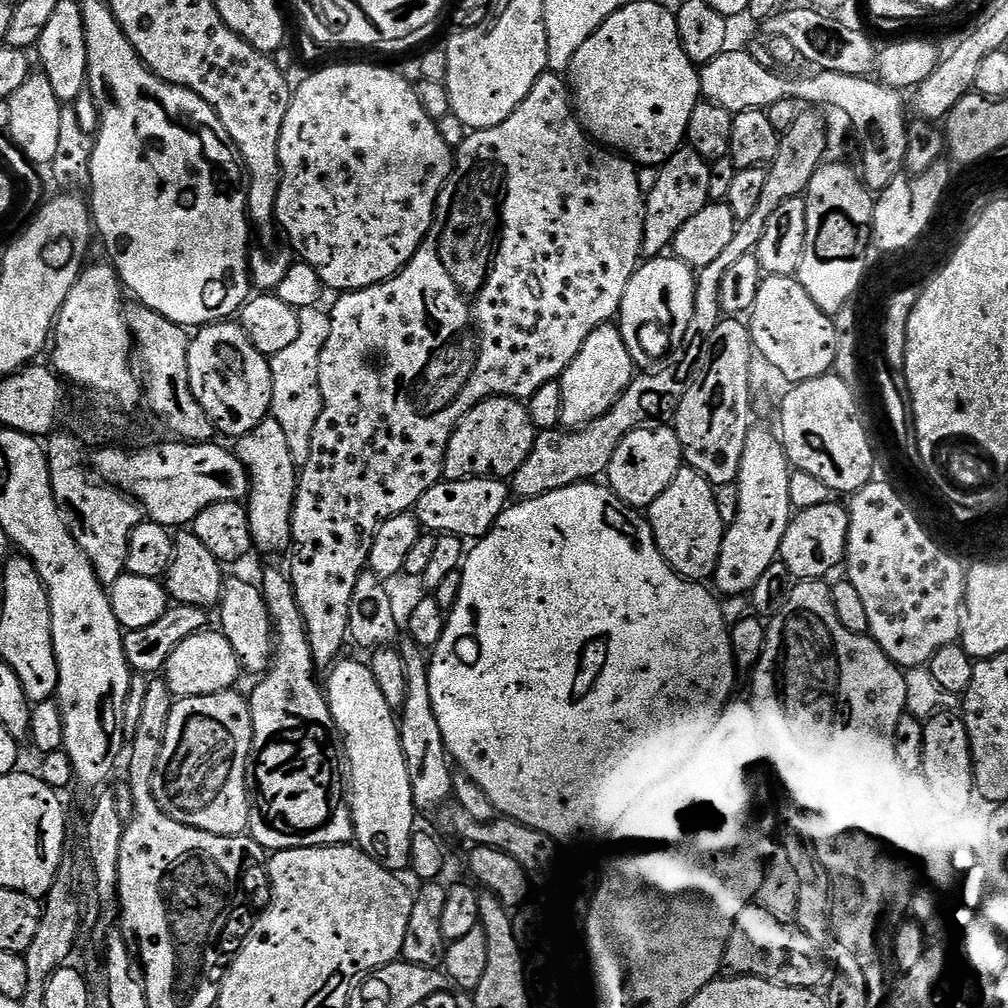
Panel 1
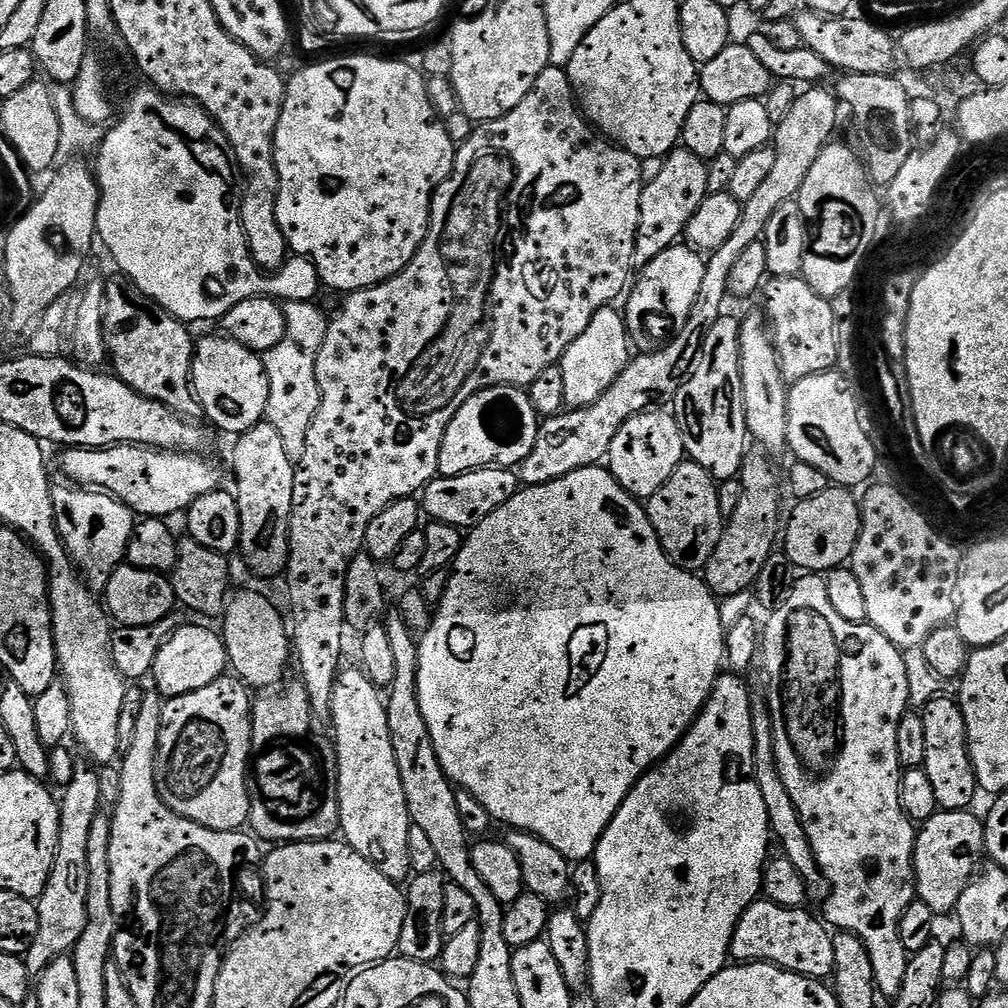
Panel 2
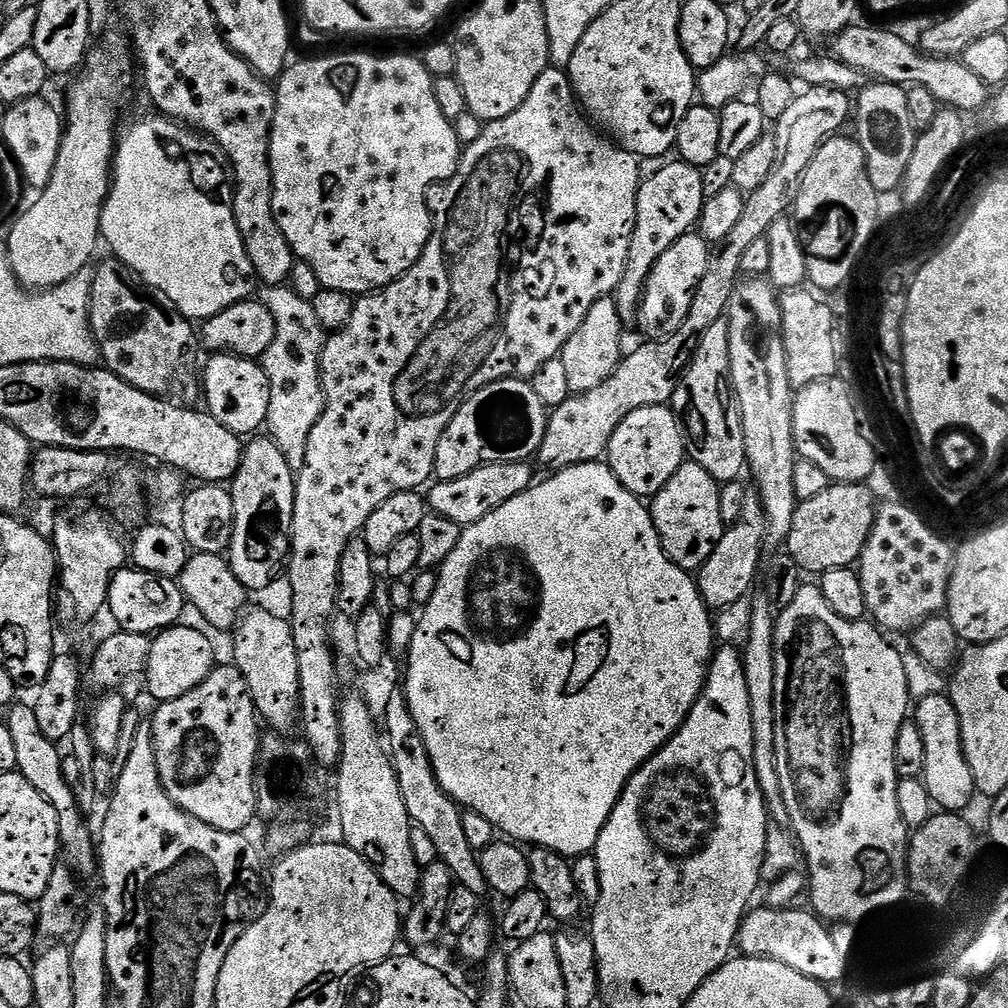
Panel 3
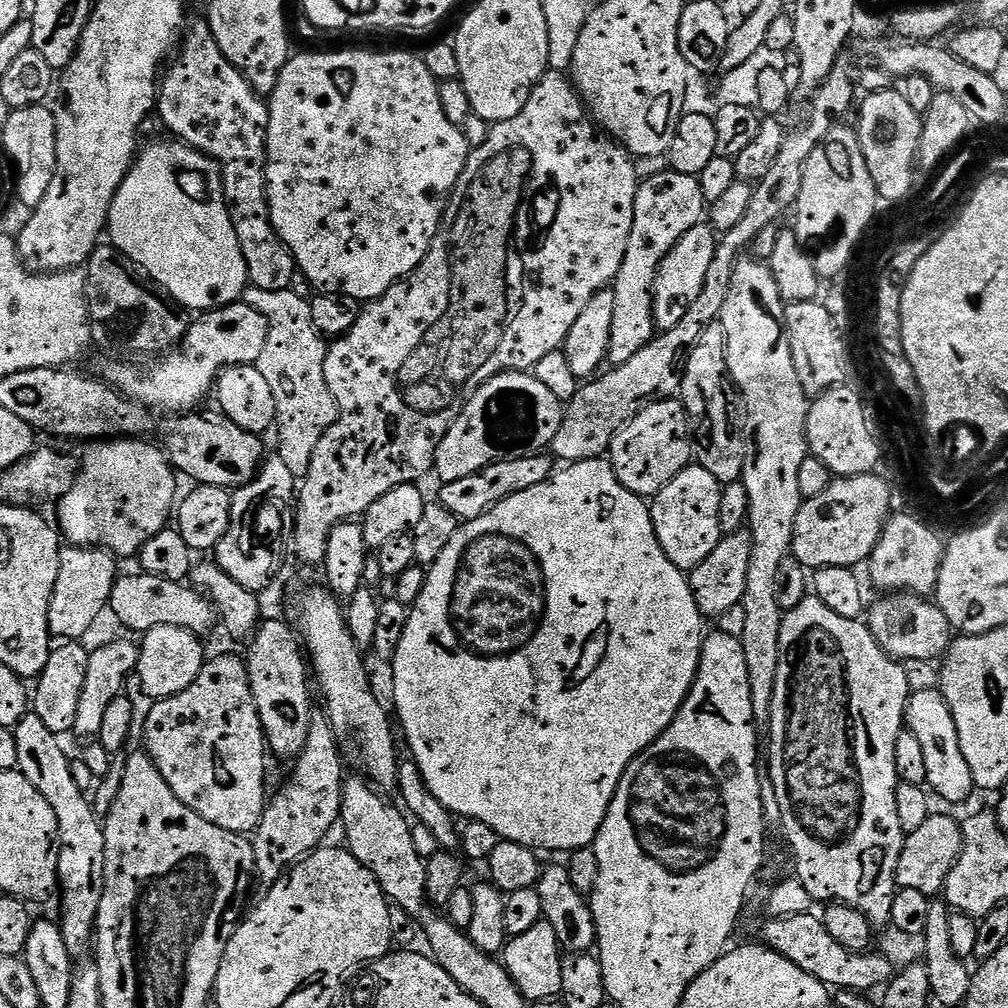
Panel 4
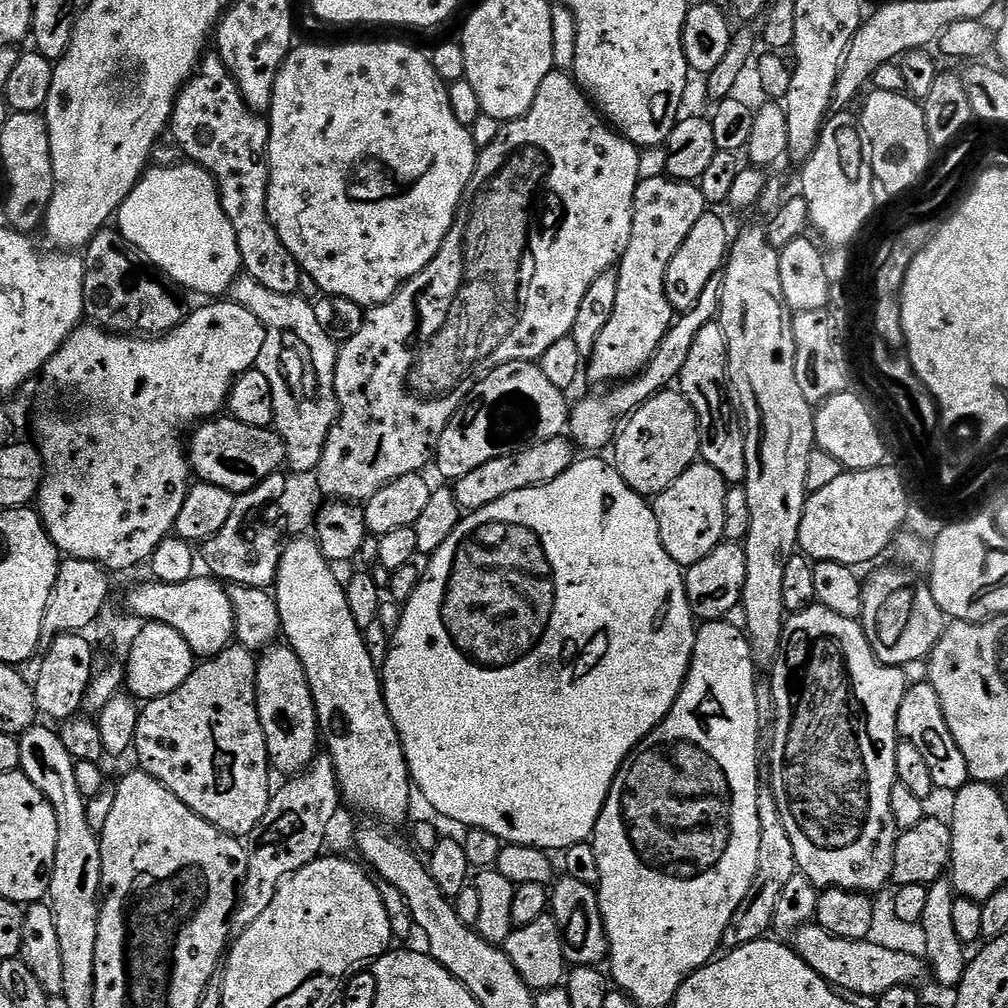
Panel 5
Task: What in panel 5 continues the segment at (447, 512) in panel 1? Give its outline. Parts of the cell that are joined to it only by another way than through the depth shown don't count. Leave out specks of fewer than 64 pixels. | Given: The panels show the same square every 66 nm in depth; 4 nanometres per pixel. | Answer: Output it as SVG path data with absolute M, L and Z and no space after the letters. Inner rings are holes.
M559 436L550 438L550 442L538 442L538 446L530 446L521 452L494 458L494 462L486 462L483 466L478 466L478 470L470 470L470 474L455 481L458 506L465 513L477 512L482 510L482 506L490 506L490 502L498 502L498 498L506 498L506 494L514 494L514 490L526 490L550 482L574 463L572 452L574 453L574 445L571 439Z

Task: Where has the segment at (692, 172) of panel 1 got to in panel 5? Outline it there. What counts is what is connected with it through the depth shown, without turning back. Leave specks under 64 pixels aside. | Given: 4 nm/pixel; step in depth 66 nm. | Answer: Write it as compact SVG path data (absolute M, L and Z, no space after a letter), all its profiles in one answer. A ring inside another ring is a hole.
M663 175L641 180L636 188L630 242L618 265L620 277L614 314L610 314L610 322L598 334L598 342L594 342L592 355L586 360L586 376L596 386L631 380L654 358L662 338L666 338L674 323L674 309L666 298L666 270L682 242L686 242L686 234L694 230L694 222L705 211L706 201L699 183Z

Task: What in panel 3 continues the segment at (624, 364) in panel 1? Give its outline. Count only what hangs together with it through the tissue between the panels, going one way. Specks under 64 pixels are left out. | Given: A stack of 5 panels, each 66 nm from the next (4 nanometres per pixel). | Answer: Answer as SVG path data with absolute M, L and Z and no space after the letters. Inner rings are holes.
M615 295L600 296L598 302L594 302L594 306L586 310L586 318L582 318L582 326L578 326L574 334L570 334L566 346L558 357L566 366L566 375L573 394L594 390L594 386L602 386L602 382L606 382L606 378L614 374L625 351L624 331L626 325L620 319Z

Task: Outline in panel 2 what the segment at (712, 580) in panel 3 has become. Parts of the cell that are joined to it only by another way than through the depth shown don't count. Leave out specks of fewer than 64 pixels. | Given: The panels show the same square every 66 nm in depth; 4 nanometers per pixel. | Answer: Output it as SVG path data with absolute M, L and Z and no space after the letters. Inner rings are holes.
M764 454L752 455L745 455L744 464L740 468L738 479L742 486L742 498L738 502L738 510L727 517L722 538L710 562L702 569L704 583L717 598L738 594L755 585L762 566L766 566L768 557L773 555L772 543L775 540L777 543L782 528L780 492L776 489L776 472L768 461L771 459Z

